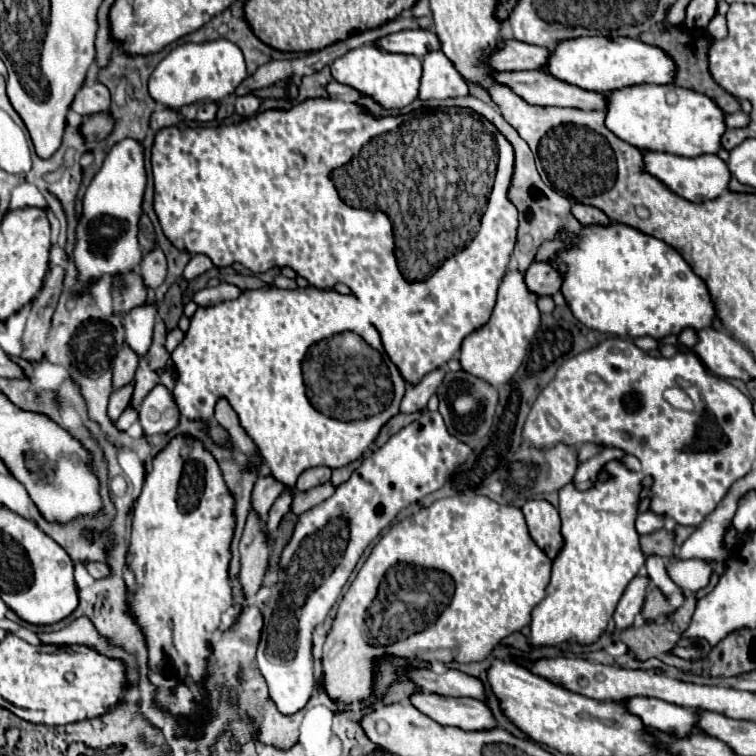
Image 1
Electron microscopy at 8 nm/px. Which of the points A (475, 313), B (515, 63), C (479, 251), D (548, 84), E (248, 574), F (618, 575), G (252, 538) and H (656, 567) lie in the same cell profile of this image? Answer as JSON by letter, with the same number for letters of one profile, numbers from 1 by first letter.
{"A":1,"B":2,"C":1,"D":3,"E":4,"F":5,"G":4,"H":6}

